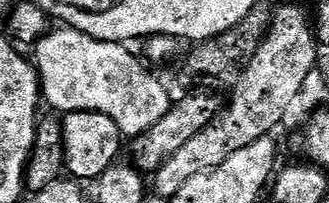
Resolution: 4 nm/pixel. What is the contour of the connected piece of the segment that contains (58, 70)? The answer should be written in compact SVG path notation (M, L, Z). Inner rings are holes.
M55 27L47 36L36 41L33 46L33 64L41 78L41 97L60 114L93 111L101 115L109 115L117 123L120 134L130 139L149 131L153 123L157 123L169 112L173 97L167 94L167 89L130 53L126 44L118 41L98 41L81 31L70 27Z

